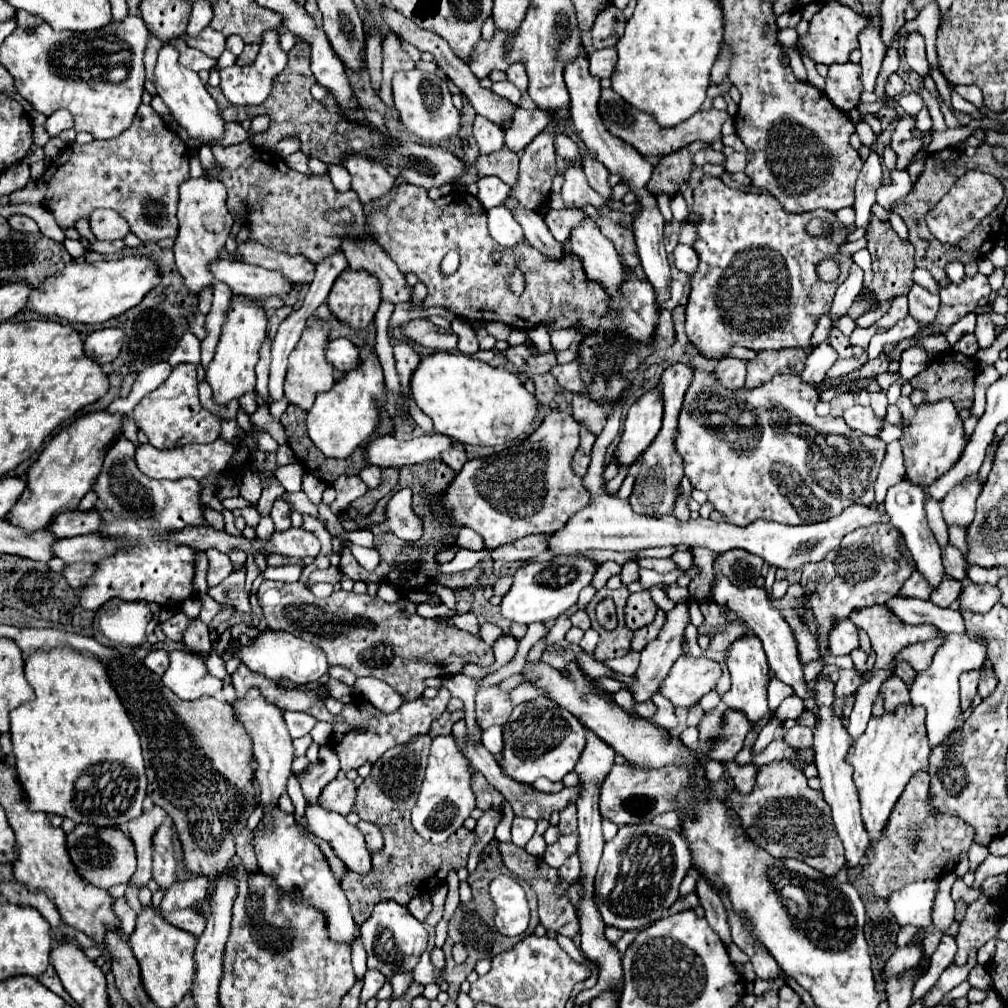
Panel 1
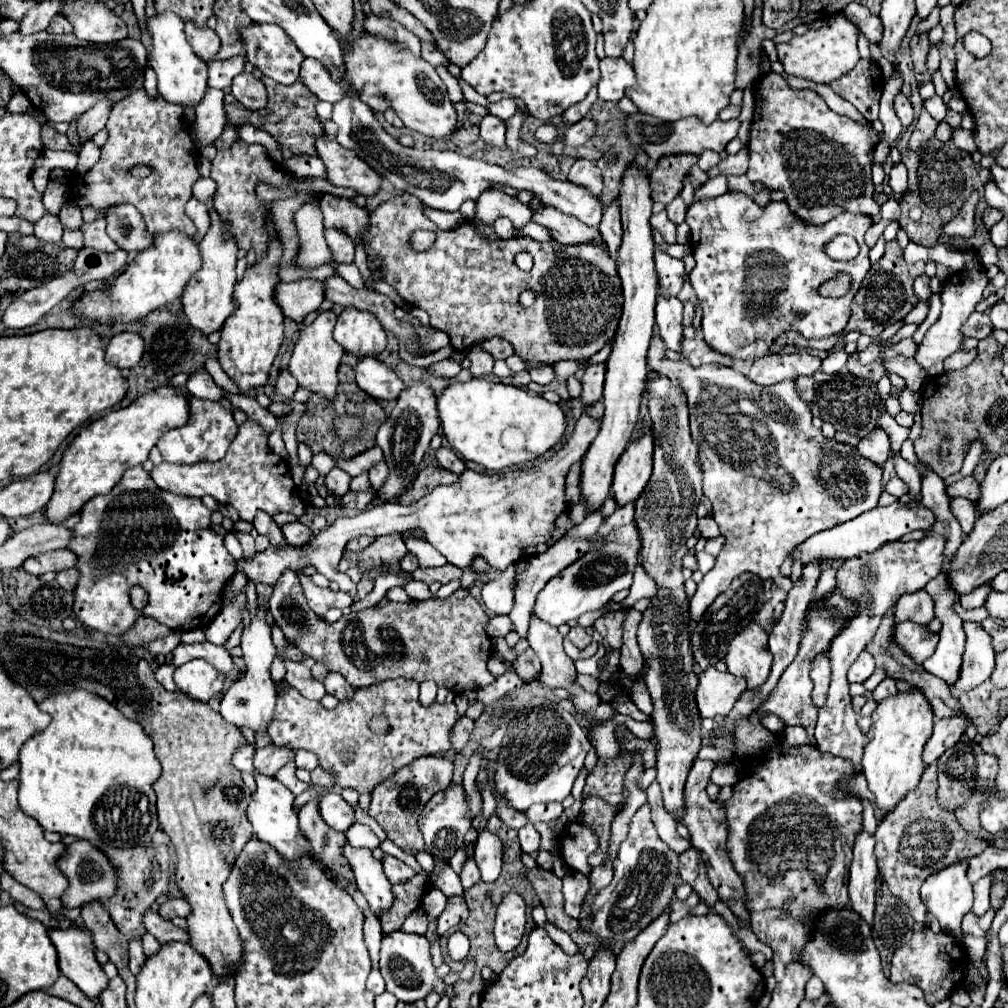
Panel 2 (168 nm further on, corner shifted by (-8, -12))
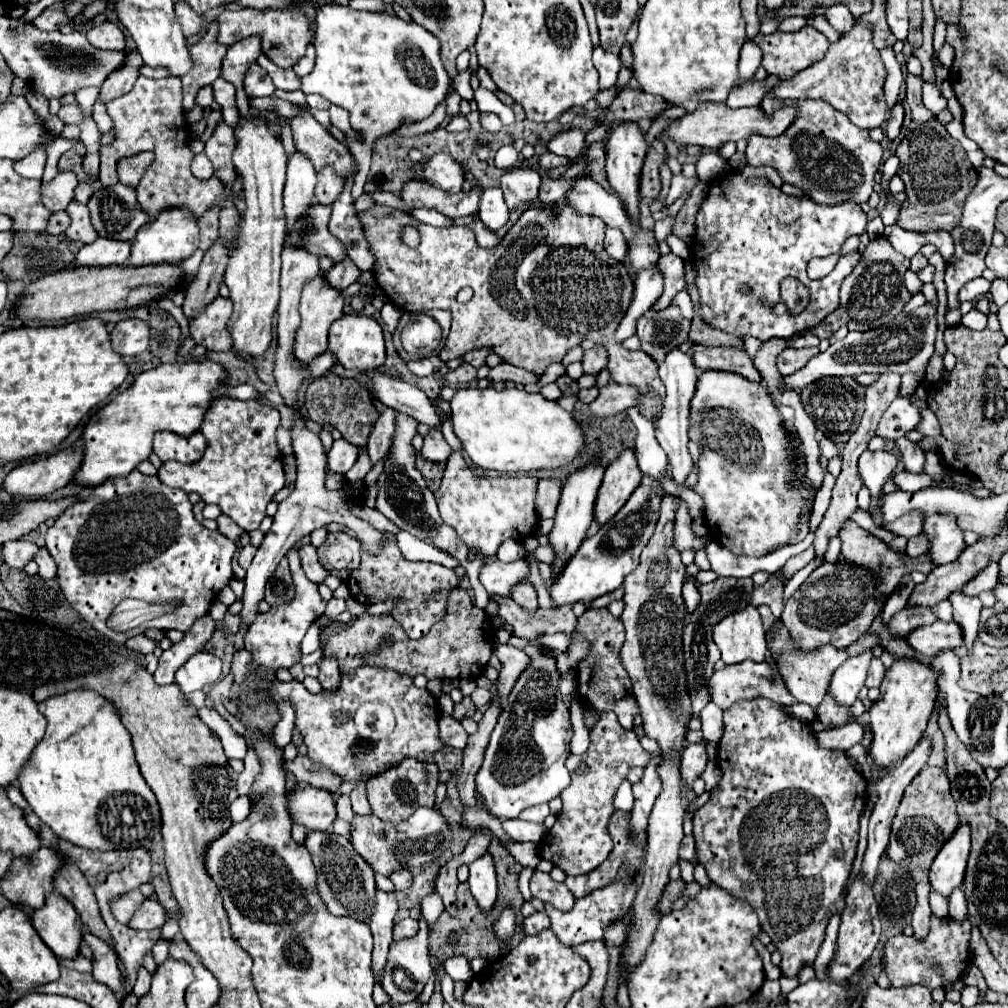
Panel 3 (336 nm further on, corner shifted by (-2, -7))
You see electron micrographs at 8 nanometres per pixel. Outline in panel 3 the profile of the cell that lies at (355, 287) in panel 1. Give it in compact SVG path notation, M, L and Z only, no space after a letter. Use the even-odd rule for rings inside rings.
M343 315L329 329L329 349L337 357L337 361L351 371L367 373L383 367L385 363L385 341L381 325L367 315Z

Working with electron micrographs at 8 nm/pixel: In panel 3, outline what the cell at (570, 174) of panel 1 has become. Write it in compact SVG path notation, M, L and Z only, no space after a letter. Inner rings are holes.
M569 127L565 131L559 131L551 137L551 141L547 143L547 149L555 155L569 155L569 157L577 157L581 147L585 143L585 133L577 127Z

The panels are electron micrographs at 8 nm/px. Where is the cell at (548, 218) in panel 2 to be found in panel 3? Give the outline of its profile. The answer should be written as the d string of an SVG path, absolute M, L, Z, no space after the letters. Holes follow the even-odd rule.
M513 167L501 175L499 181L509 209L515 209L537 197L537 179L541 179L541 175L531 167Z

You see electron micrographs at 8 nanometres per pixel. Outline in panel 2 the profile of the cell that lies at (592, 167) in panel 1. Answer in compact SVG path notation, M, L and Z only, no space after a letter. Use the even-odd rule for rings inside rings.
M613 200L605 212L603 212L603 220L601 220L601 226L599 226L599 232L607 244L607 250L609 250L609 256L617 256L617 248L621 244L621 218L619 218L619 208L617 208L617 200Z

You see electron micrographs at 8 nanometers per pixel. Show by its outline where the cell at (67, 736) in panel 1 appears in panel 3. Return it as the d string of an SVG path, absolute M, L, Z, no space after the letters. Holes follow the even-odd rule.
M81 689L41 701L39 711L47 717L47 731L43 741L33 751L29 765L23 767L19 775L21 793L31 805L33 813L45 825L49 825L57 837L93 851L135 849L151 843L153 839L159 839L159 803L139 771L131 735L123 727L119 715L115 713L115 707L99 693Z

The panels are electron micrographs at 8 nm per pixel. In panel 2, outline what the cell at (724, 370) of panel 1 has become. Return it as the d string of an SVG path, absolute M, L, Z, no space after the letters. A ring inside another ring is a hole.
M801 352L801 354L787 354L787 356L767 356L755 360L747 372L747 378L761 386L771 386L781 380L799 378L799 376L813 376L821 366L821 360Z

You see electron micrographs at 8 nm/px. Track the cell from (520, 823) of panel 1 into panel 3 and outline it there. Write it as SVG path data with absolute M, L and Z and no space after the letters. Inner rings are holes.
M507 819L501 825L513 841L539 843L543 839L543 835L547 835L547 827L543 823L527 823L527 821L521 821L521 819Z

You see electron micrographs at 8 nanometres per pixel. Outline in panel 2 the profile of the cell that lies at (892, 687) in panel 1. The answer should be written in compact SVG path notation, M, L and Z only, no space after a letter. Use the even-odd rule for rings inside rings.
M885 678L885 680L873 690L873 698L875 698L877 702L881 702L881 700L885 700L885 698L889 698L889 696L897 696L897 694L899 694L897 682L891 680L891 678Z

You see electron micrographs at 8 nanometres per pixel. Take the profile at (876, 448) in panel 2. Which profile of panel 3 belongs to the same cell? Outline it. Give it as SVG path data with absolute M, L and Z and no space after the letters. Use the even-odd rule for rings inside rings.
M865 451L859 457L859 475L865 483L865 487L871 491L871 509L869 515L873 519L875 525L881 527L879 523L879 503L883 499L883 485L885 481L893 475L895 467L897 467L897 455L889 453L889 451Z

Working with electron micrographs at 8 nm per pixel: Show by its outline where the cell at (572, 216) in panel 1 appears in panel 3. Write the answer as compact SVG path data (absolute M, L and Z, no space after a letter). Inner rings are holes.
M469 215L469 217L463 219L463 225L471 227L471 229L475 231L475 237L477 237L477 241L479 241L481 247L493 247L493 245L499 243L499 237L495 237L493 231L491 231L485 223L481 223L481 219L473 219L473 217Z

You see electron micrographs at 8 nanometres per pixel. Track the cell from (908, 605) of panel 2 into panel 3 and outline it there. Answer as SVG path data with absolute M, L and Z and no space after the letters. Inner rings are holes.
M905 607L889 621L889 627L891 631L895 631L895 635L903 635L905 639L915 627L931 625L935 621L937 621L935 613L927 607Z

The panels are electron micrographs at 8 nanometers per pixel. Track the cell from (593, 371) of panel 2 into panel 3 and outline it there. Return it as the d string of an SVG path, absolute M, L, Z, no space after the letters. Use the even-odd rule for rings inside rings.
M595 347L585 351L583 355L583 369L587 375L591 373L599 373L603 367L607 367L607 349L605 347Z

